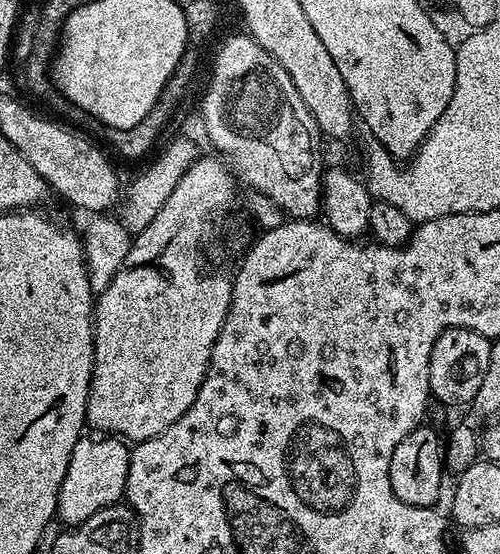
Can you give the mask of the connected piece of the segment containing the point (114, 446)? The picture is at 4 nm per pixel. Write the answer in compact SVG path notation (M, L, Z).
M82 436L73 448L69 467L58 492L56 515L68 527L75 527L98 510L118 503L123 497L125 480L128 477L130 447L118 437Z

